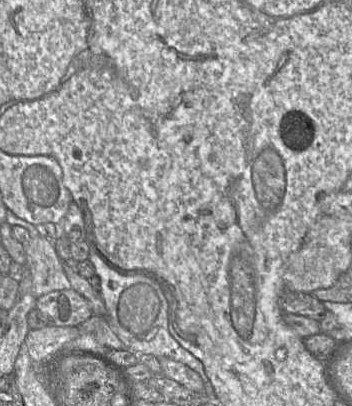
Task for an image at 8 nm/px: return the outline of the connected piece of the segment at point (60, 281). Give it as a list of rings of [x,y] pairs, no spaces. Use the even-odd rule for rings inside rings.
[[[39,235],[31,237],[28,244],[22,244],[26,263],[23,269],[28,269],[32,278],[32,294],[40,298],[53,291],[69,290],[72,288],[64,271],[64,262],[60,260],[55,252],[53,242]]]

